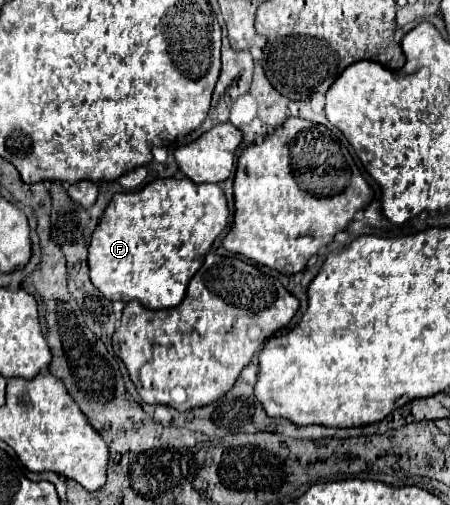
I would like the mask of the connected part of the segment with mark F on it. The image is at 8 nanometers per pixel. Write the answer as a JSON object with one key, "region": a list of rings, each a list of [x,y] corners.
{"region":[[[160,178],[132,192],[118,192],[112,196],[104,210],[102,222],[92,232],[88,248],[88,268],[92,284],[108,300],[138,300],[150,310],[174,308],[182,302],[190,278],[204,264],[204,256],[210,250],[216,236],[226,228],[230,210],[218,184],[196,184],[188,178]]]}

